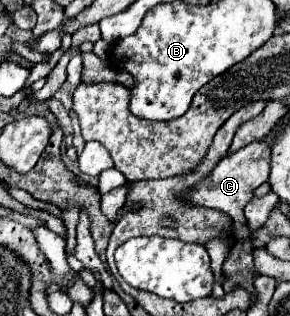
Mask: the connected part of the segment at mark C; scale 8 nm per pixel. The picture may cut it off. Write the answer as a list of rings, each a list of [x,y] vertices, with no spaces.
[[[262,137],[260,141],[252,141],[252,145],[246,145],[244,149],[238,149],[236,153],[226,155],[216,165],[216,169],[202,183],[198,183],[196,189],[192,189],[188,193],[188,199],[194,205],[212,207],[212,209],[220,209],[220,211],[228,213],[234,219],[236,239],[238,239],[240,245],[244,245],[250,239],[250,235],[248,235],[250,229],[246,227],[244,207],[252,199],[254,189],[260,187],[266,181],[268,181],[268,137]]]

